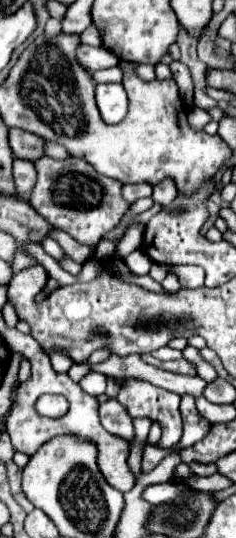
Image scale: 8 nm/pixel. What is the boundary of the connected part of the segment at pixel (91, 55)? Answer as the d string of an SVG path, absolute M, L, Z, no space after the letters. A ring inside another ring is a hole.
M79 44L75 54L77 54L77 62L89 74L93 74L95 70L103 70L103 68L111 68L111 66L119 64L117 56L113 56L113 52L109 52L105 48L95 48L95 46L87 46L87 44Z

